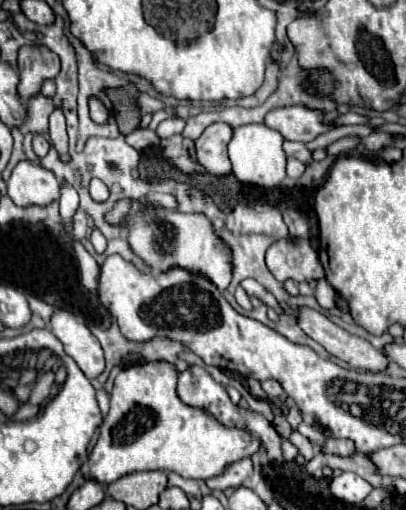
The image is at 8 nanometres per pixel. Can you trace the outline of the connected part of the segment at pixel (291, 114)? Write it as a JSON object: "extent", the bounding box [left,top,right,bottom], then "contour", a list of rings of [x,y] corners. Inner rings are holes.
{"extent":[265,106,331,142],"contour":[[[303,106],[271,110],[265,116],[265,126],[281,132],[285,140],[293,140],[293,142],[311,142],[321,132],[331,130],[331,126],[323,122],[321,110],[309,110]]]}

